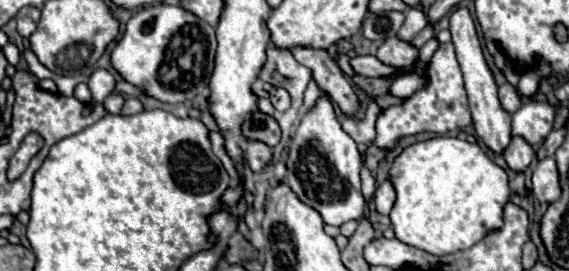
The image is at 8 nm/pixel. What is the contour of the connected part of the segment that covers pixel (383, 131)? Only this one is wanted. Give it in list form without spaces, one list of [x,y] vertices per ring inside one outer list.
[[[452,42],[438,46],[438,50],[432,56],[432,62],[426,68],[426,78],[428,78],[428,86],[424,90],[410,96],[402,106],[390,106],[378,116],[376,144],[380,148],[392,150],[400,136],[412,136],[412,134],[426,132],[426,130],[436,132],[436,134],[444,134],[448,130],[466,128],[472,124],[470,110],[468,110],[468,96],[466,96],[460,64],[456,60]]]

